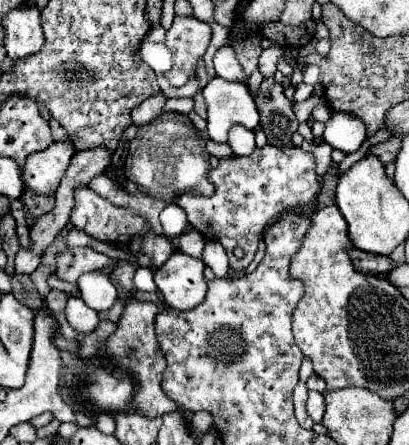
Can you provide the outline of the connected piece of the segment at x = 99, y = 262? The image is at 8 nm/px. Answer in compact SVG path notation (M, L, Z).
M72 247L68 251L56 253L56 277L68 283L76 283L76 279L94 269L104 269L112 261L108 255L96 253L90 247Z

